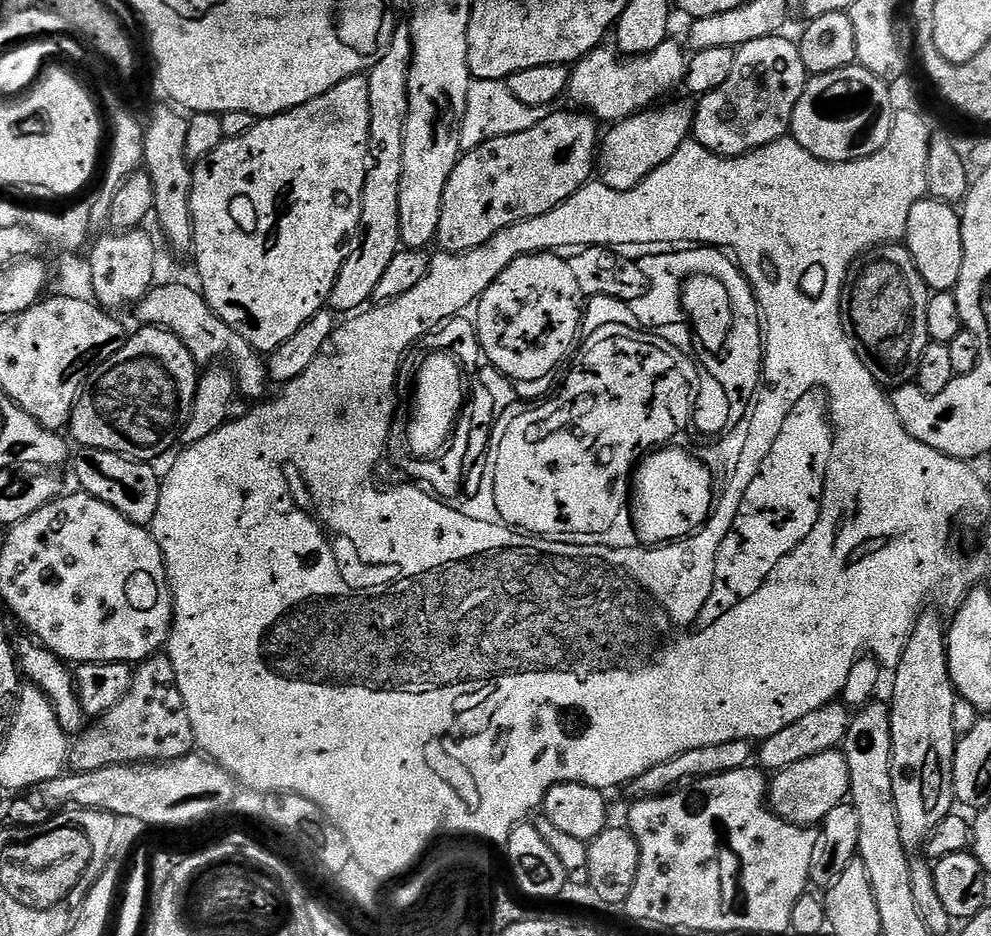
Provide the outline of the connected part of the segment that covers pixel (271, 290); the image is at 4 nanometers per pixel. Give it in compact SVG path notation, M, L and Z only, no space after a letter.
M361 74L346 78L346 82L338 82L326 94L314 98L289 112L279 112L277 116L265 116L257 119L256 124L246 134L238 138L226 138L205 160L199 161L191 169L192 193L189 198L189 210L192 215L192 232L194 257L196 256L196 272L200 275L199 291L209 306L230 326L230 330L238 333L251 348L261 354L270 354L282 342L286 342L306 322L314 318L325 305L328 296L334 290L334 282L342 270L346 252L345 245L360 230L362 214L362 190L366 182L366 158L368 157L368 131L370 130L370 86L367 75Z

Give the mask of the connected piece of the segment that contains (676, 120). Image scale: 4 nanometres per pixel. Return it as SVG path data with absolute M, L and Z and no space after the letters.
M680 100L677 104L661 103L651 110L636 112L619 121L598 144L598 180L619 192L638 186L658 166L662 166L689 139L692 131L693 105Z

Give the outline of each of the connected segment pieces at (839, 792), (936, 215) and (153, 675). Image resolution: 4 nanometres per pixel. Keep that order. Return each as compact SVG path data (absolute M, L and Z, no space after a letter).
M833 750L814 754L814 758L802 758L802 762L794 762L794 766L786 766L780 772L771 777L766 797L769 808L789 824L802 824L805 826L819 825L821 820L834 810L834 806L845 803L850 796L850 774L848 773L848 763L843 751Z
M931 198L920 200L910 210L906 247L916 269L933 293L952 292L960 281L964 257L960 218L961 213L953 205Z
M157 654L143 661L133 671L132 685L127 694L114 706L110 706L110 710L95 717L71 741L67 763L70 765L71 771L89 772L119 764L146 764L165 760L180 760L193 751L195 742L196 739L190 726L190 714L186 710L186 702L178 690L178 682L174 678L174 666L167 654Z

